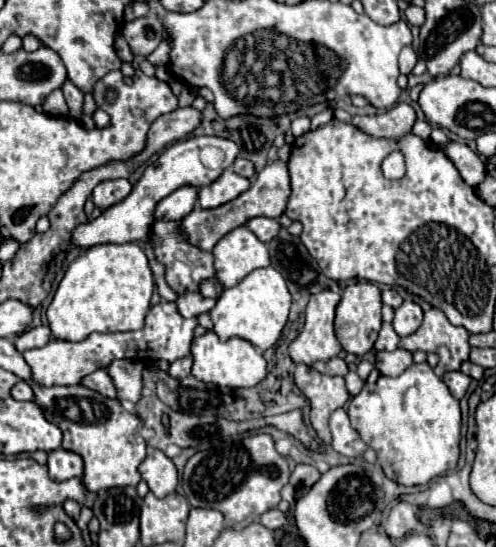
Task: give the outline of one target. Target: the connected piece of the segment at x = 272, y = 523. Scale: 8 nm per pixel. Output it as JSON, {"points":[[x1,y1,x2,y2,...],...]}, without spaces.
{"points":[[273,508,273,510,269,510,269,512,265,512,265,514,261,516,261,524,267,526,269,530,277,530,277,528,281,528,285,522,287,522,287,518,285,518,285,514,283,514,279,508]]}

